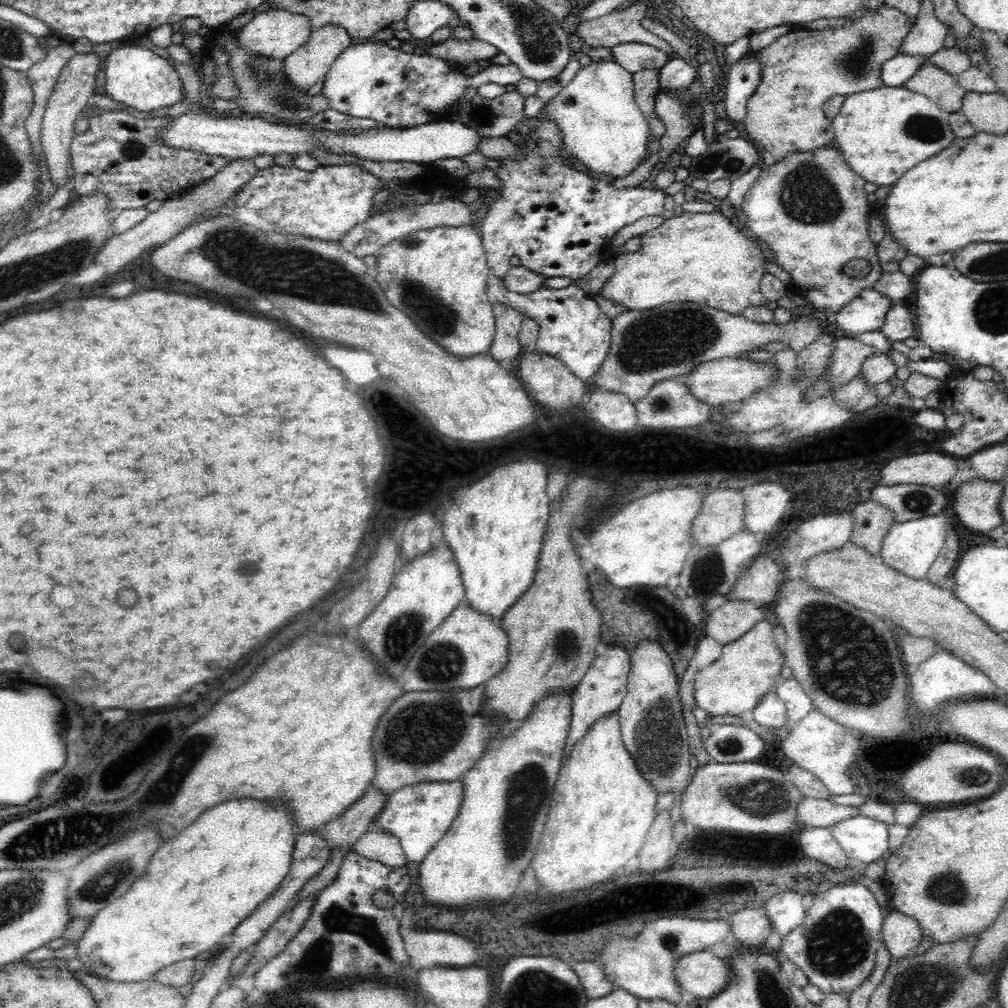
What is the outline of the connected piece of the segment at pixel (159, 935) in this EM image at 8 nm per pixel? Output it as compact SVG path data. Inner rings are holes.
M232 800L226 804L220 804L208 812L204 812L204 816L200 816L200 820L196 824L192 824L192 828L186 828L184 834L180 834L172 842L160 845L150 857L144 872L140 878L137 878L132 886L120 898L114 900L112 904L106 905L88 924L88 928L75 943L76 960L82 963L83 970L90 976L111 980L116 983L138 984L144 980L153 980L154 976L162 970L168 968L181 960L195 959L199 953L204 950L215 949L219 947L220 940L226 934L232 933L236 926L240 926L246 918L252 916L262 902L268 900L278 887L284 877L288 874L290 866L292 866L293 850L295 847L295 834L292 828L292 821L289 819L287 810L283 808L283 804L278 804L280 808L272 808L272 806L264 806L260 802L254 800Z

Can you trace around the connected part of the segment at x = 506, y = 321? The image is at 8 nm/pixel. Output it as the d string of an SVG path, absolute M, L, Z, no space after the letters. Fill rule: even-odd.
M497 302L493 303L493 311L496 319L496 332L488 354L508 367L523 350L518 332L520 332L524 316L517 310Z

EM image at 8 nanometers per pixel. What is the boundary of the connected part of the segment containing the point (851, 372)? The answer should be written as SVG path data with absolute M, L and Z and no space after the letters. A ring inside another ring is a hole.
M840 335L834 340L833 346L832 356L829 357L823 373L803 392L801 398L805 402L818 400L832 388L838 388L859 376L864 359L876 352L872 346Z

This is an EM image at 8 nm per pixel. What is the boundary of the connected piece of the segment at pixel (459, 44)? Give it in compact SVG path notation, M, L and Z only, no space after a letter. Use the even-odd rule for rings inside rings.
M450 37L448 40L426 45L422 43L419 48L424 50L424 54L433 56L443 61L454 62L455 65L462 65L462 62L472 62L478 60L489 60L499 50L491 44L480 42L479 40L468 39L461 40L456 37Z

